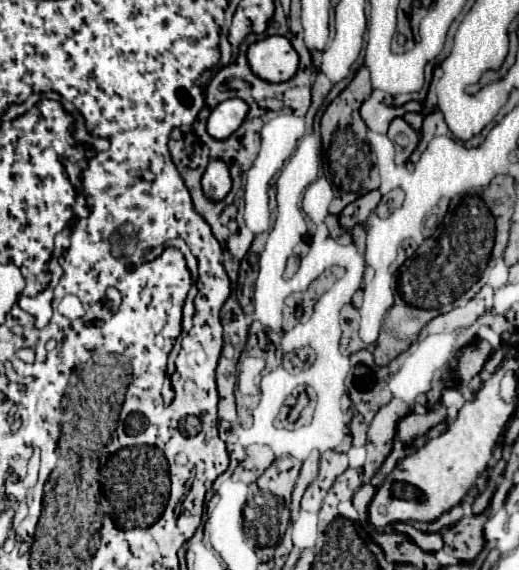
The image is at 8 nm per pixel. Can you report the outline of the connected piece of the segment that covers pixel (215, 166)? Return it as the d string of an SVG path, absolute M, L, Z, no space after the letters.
M212 161L208 165L208 169L202 177L202 189L210 201L222 201L230 193L232 179L222 161Z

